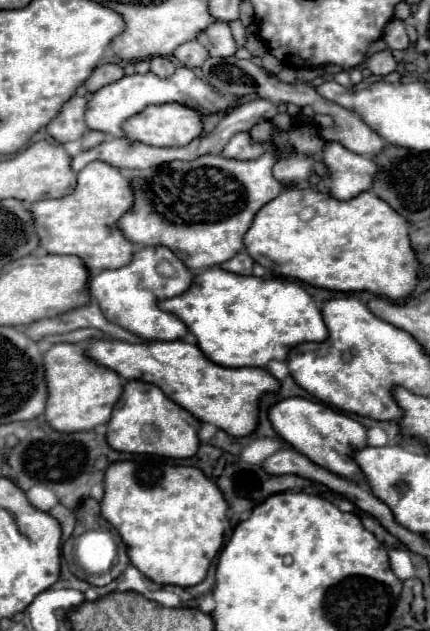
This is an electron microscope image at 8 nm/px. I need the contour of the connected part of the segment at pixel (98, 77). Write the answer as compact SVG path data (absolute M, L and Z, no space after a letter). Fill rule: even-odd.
M100 65L100 67L96 67L96 71L92 71L92 75L86 79L84 85L90 93L94 93L100 87L110 85L110 83L122 79L122 77L124 77L124 71L122 71L120 65Z

